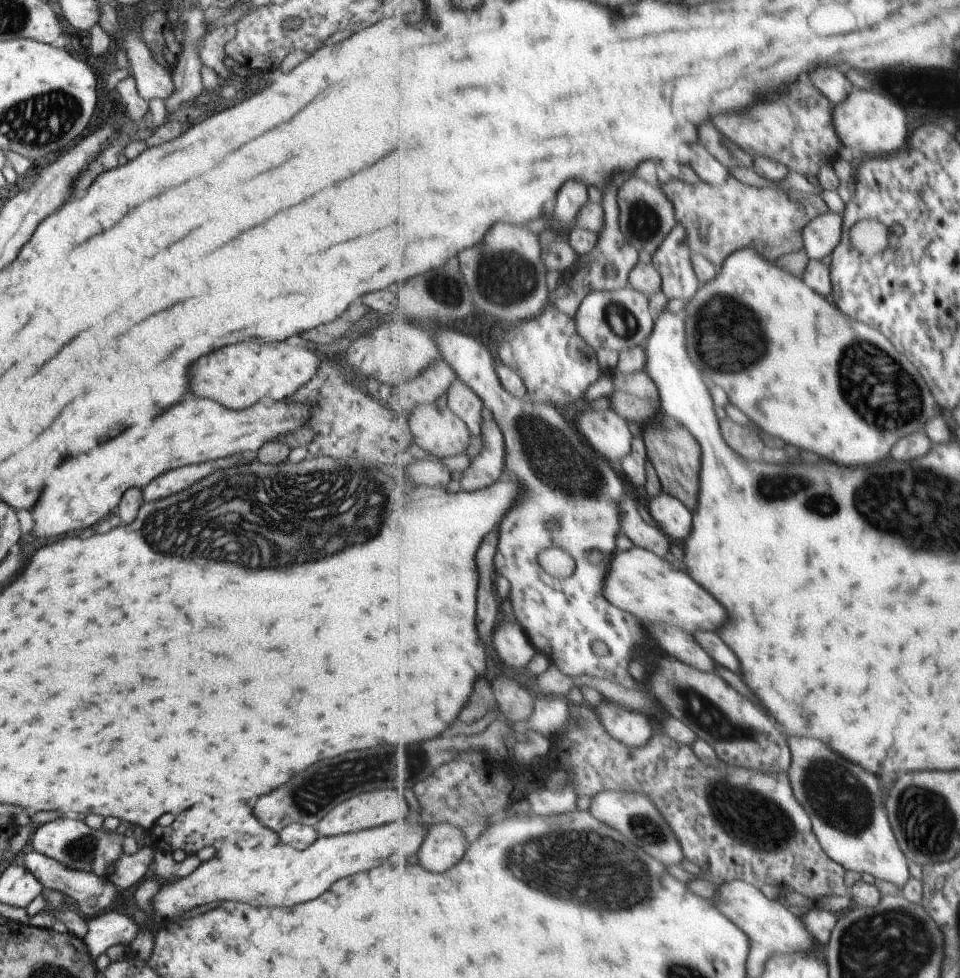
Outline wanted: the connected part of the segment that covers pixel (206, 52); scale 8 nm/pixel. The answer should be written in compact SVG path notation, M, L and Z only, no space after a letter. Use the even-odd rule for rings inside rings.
M229 24L228 26L221 26L209 32L205 36L205 42L199 53L199 59L207 66L211 73L216 72L219 82L222 83L221 77L225 77L228 73L221 65L221 61L225 57L223 54L223 45L225 42L233 38L236 33L235 24Z

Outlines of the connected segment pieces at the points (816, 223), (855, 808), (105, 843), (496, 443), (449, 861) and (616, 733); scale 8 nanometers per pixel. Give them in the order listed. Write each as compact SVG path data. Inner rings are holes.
M828 210L804 228L804 250L811 259L823 260L842 241L844 213Z
M813 738L789 740L795 764L788 772L795 796L811 817L815 834L827 854L849 870L871 874L901 888L909 880L909 862L883 806L877 776L843 760L825 742Z
M55 818L35 828L31 836L31 846L36 853L56 860L64 867L103 876L105 867L110 862L115 864L120 857L121 841L125 837L111 833L103 827L90 830L83 822L75 822L69 818Z
M494 417L483 420L483 450L463 472L461 488L478 491L504 478L507 472L506 440Z
M443 821L441 824L432 824L430 831L427 831L417 858L429 870L445 872L460 862L470 845L461 827Z
M606 699L597 710L611 736L631 748L643 746L654 737L653 722L647 714L619 707Z

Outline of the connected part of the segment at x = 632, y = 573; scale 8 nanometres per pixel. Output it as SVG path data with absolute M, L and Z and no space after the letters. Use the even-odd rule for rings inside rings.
M630 547L627 550L618 550L618 554L610 560L611 576L607 576L607 600L615 604L617 608L635 615L642 624L649 626L667 625L669 627L683 628L687 632L697 632L697 630L715 630L723 624L725 620L725 608L709 594L705 592L691 576L687 576L681 567L677 569L675 564L669 564L663 557L654 552L640 547Z

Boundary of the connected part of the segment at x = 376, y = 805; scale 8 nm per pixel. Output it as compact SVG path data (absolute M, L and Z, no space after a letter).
M389 789L357 793L337 803L315 826L317 836L337 836L409 820L407 808L393 808L387 792Z

